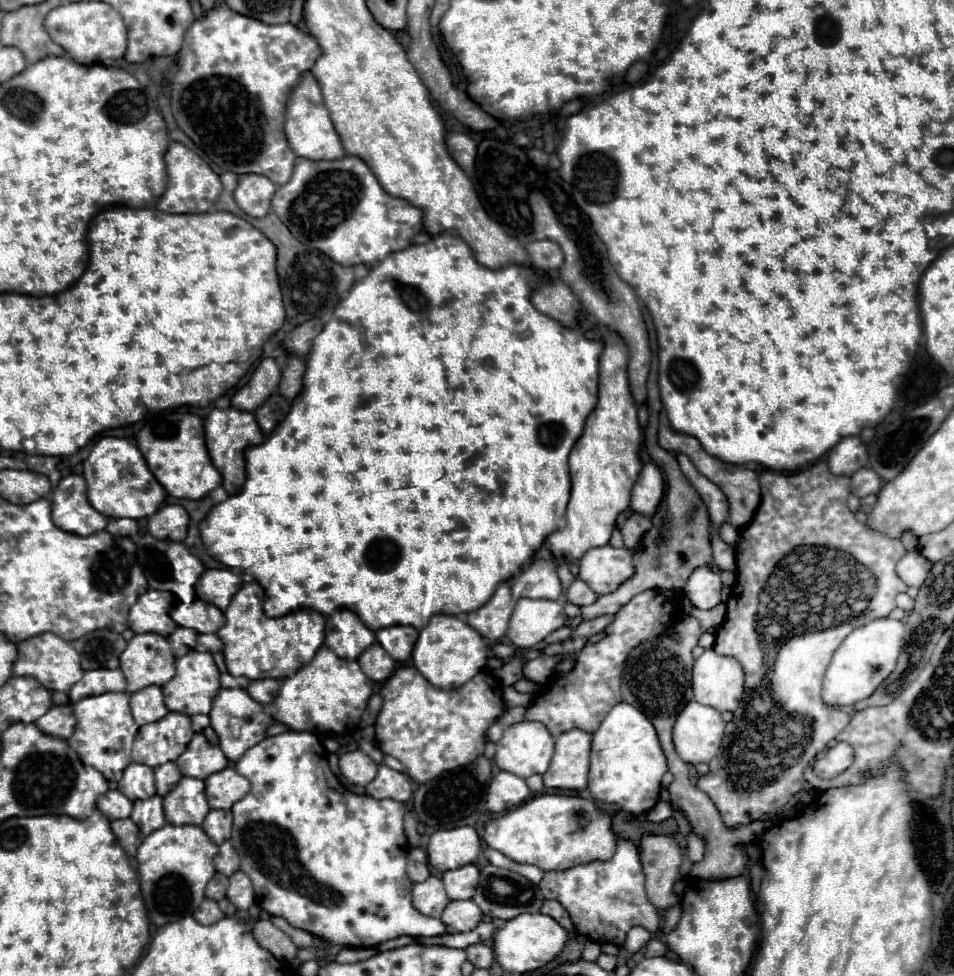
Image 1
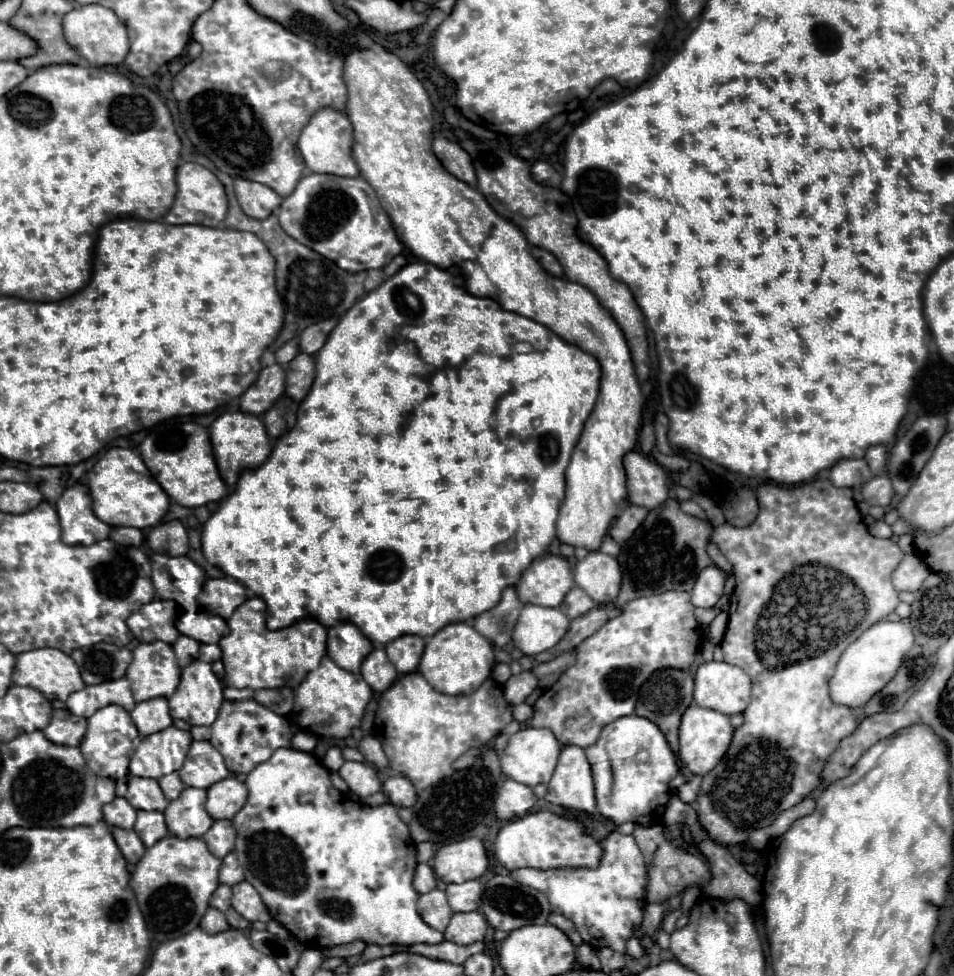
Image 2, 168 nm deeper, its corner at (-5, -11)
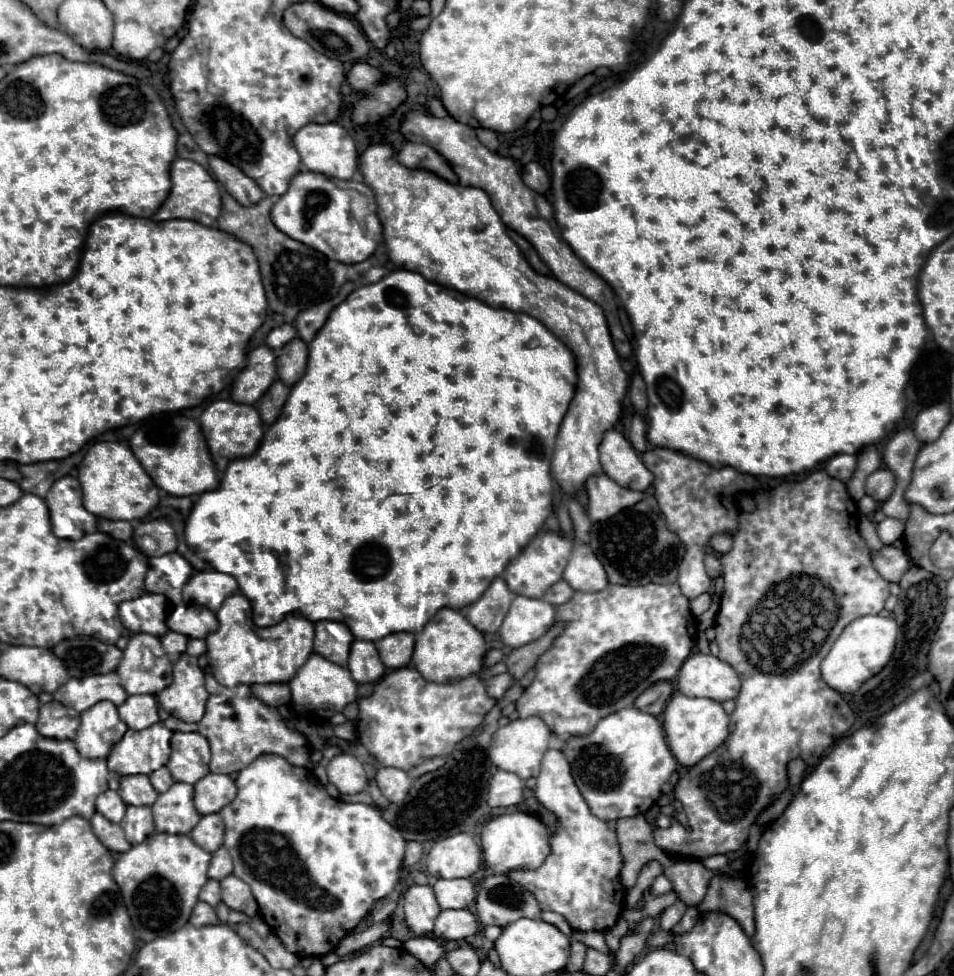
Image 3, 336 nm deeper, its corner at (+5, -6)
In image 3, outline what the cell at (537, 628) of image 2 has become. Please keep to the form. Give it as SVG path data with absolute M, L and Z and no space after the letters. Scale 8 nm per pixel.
M516 597L500 625L500 639L504 645L516 649L540 639L554 625L554 605L542 599Z

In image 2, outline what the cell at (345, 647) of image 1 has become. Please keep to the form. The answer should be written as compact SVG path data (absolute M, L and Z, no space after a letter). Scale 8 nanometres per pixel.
M340 622L328 628L328 636L328 656L334 658L334 662L338 662L344 670L358 674L366 654L374 650L372 642L350 622Z

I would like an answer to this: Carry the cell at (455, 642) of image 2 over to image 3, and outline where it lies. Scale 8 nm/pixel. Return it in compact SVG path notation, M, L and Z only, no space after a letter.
M440 609L416 635L416 649L412 655L412 663L426 681L444 683L478 673L482 669L484 653L486 653L486 643L482 633L466 617L462 617L460 611Z

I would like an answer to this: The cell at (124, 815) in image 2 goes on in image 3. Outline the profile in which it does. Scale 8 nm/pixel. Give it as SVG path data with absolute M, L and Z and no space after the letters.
M108 789L96 799L96 811L114 823L120 823L126 813L126 803L120 799L120 795L116 791Z

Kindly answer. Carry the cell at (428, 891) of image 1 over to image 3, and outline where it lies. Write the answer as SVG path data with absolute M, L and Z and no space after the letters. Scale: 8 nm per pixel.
M412 885L404 893L404 921L414 935L432 933L432 925L440 913L440 905L434 897L432 887Z

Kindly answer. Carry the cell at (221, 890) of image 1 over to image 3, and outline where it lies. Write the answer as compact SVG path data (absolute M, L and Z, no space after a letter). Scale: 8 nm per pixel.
M210 879L210 881L202 887L202 891L200 891L200 901L206 901L206 903L210 903L212 907L216 907L216 905L220 903L220 883L214 881L214 879Z

